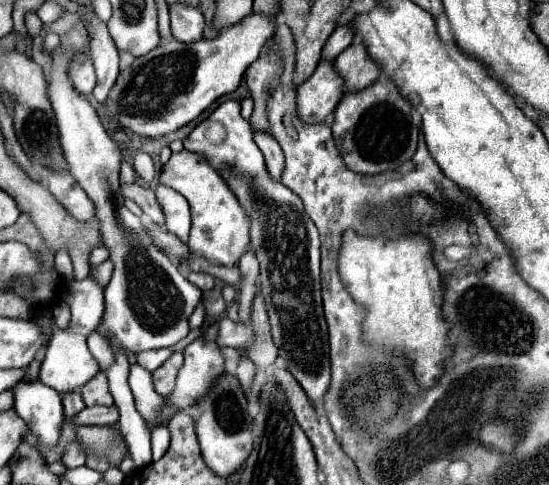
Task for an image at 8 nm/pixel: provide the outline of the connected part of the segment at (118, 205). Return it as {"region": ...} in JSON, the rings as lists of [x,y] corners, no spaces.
{"region":[[[81,17],[77,25],[61,39],[57,53],[53,55],[51,75],[47,81],[47,95],[57,119],[59,143],[69,167],[69,173],[81,183],[81,189],[95,203],[95,219],[101,225],[105,247],[109,247],[109,259],[113,261],[113,277],[105,289],[105,315],[99,327],[101,335],[113,335],[111,347],[115,351],[115,365],[109,367],[109,391],[115,399],[115,405],[121,413],[121,435],[127,441],[131,459],[141,469],[151,463],[151,431],[147,421],[135,409],[133,393],[127,385],[127,375],[123,375],[123,353],[119,347],[125,347],[133,353],[145,349],[173,347],[183,337],[187,337],[189,315],[195,305],[201,301],[203,293],[191,285],[177,269],[177,265],[153,243],[147,227],[139,217],[127,211],[123,205],[123,195],[119,191],[119,169],[121,169],[121,149],[109,137],[107,129],[101,123],[101,117],[93,105],[73,87],[69,79],[69,67],[73,61],[81,59],[81,51],[89,49],[89,31],[85,19]]]}

